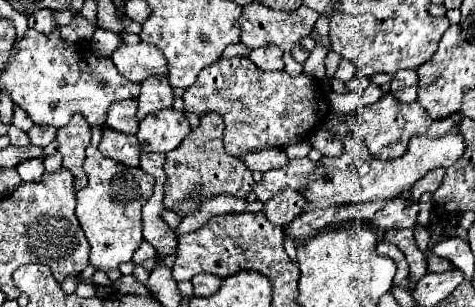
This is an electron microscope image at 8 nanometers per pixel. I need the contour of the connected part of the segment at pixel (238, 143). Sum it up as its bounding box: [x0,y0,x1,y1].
[184,56,328,156]

